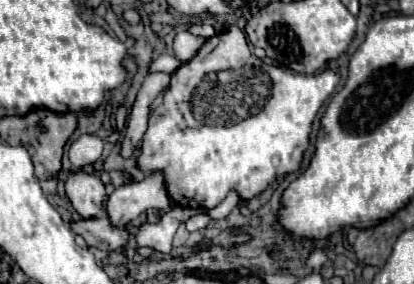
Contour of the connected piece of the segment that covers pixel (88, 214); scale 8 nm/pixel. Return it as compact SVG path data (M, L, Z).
M83 171L71 173L65 183L65 191L73 209L83 219L93 219L99 211L105 211L107 193L97 175L89 175Z

